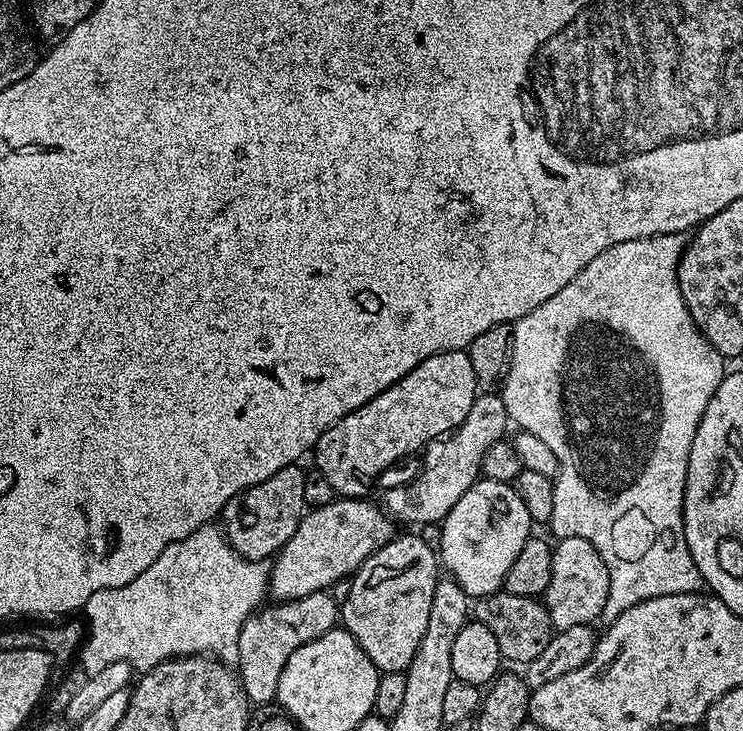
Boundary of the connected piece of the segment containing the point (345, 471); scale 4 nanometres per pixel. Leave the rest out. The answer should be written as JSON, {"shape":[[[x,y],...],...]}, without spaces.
{"shape":[[[467,351],[434,354],[414,366],[414,370],[394,382],[394,386],[366,402],[366,406],[330,426],[316,443],[315,467],[326,474],[330,486],[334,486],[341,497],[363,497],[364,484],[382,475],[391,464],[398,463],[411,452],[419,453],[431,440],[454,431],[466,414],[470,414],[470,406],[474,406],[477,395],[474,366],[470,366]]]}

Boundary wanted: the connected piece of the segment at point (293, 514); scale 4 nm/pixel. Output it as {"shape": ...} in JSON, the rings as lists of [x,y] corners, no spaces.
{"shape":[[[299,463],[287,464],[278,470],[278,474],[266,478],[266,482],[258,482],[230,498],[225,506],[222,521],[228,540],[247,560],[267,561],[275,557],[280,547],[294,534],[294,530],[298,530],[298,522],[306,511],[306,472],[300,467]]]}

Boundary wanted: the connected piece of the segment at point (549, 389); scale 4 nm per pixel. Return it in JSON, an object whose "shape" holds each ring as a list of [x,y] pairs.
{"shape":[[[685,233],[662,234],[650,238],[638,238],[630,242],[618,242],[618,246],[610,246],[594,258],[594,262],[586,262],[586,266],[554,298],[546,298],[542,306],[530,310],[521,320],[512,324],[514,334],[514,350],[512,365],[502,385],[502,395],[509,421],[519,431],[529,432],[542,438],[560,463],[560,470],[554,477],[554,514],[550,521],[553,537],[563,538],[577,536],[586,538],[598,550],[602,562],[606,562],[610,574],[610,594],[604,607],[603,619],[611,622],[619,618],[630,606],[638,606],[638,602],[646,602],[650,598],[662,598],[670,594],[690,594],[700,592],[702,581],[698,566],[694,566],[694,558],[690,554],[690,546],[686,546],[684,533],[684,487],[688,477],[688,455],[694,442],[694,434],[698,430],[698,422],[718,386],[726,375],[725,357],[710,346],[704,335],[696,329],[694,318],[690,318],[690,310],[680,293],[676,267],[686,247]]]}

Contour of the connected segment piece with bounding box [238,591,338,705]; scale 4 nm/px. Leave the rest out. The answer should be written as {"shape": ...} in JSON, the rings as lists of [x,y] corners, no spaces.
{"shape":[[[327,591],[306,594],[297,600],[282,600],[269,603],[252,613],[238,634],[238,675],[244,693],[253,705],[273,703],[278,690],[278,678],[290,654],[314,638],[322,638],[338,624],[338,600],[328,596]]]}

